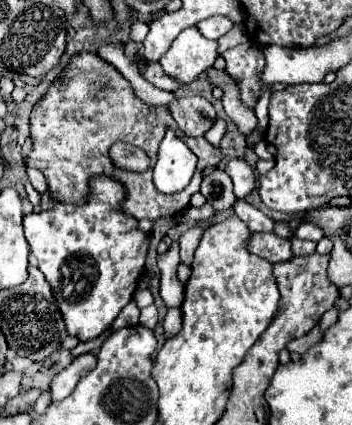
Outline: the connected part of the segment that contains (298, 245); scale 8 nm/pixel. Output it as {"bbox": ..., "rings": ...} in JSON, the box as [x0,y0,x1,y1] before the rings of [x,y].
{"bbox":[292,238,316,256],"rings":[[[292,238],[292,252],[294,252],[294,256],[306,256],[306,254],[312,254],[314,250],[316,250],[316,242]]]}

